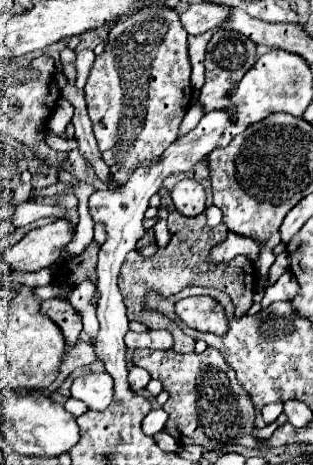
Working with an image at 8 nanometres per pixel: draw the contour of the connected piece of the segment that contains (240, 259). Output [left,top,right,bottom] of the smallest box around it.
[119,210,257,354]

